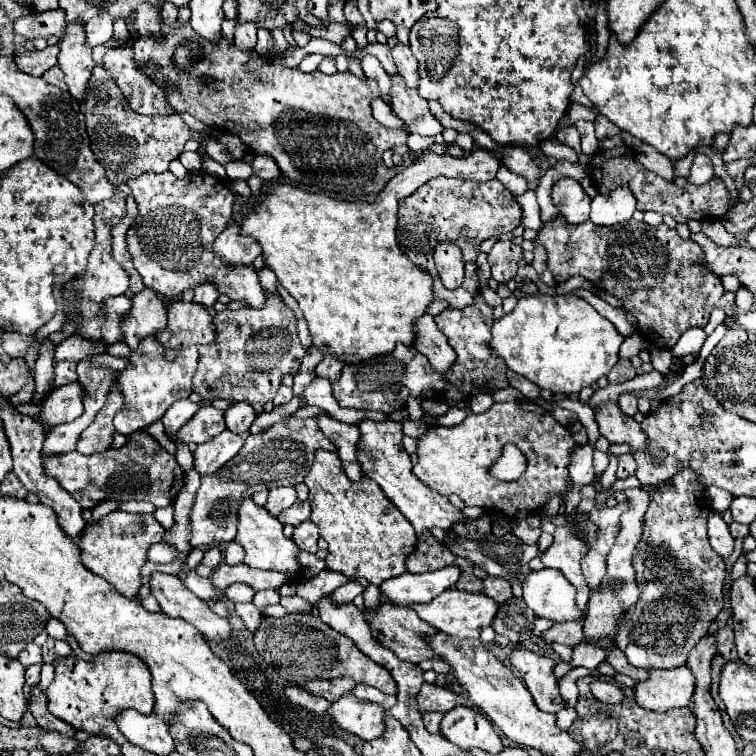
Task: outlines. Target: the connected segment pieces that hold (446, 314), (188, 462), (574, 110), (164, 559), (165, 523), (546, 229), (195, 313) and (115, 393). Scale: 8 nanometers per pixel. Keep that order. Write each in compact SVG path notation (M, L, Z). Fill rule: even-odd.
M475 295L473 303L465 309L445 309L435 317L437 327L445 333L449 345L457 353L457 361L453 369L447 373L447 381L457 385L465 397L473 397L477 393L495 393L499 389L509 387L507 383L507 367L505 361L495 355L487 345L491 341L491 325L493 325L493 307L489 307L483 295Z
M176 443L177 453L175 455L177 463L184 472L188 472L193 468L193 454L190 452L188 446L183 443Z
M573 103L571 109L567 111L567 115L561 119L559 127L567 127L569 123L575 123L575 121L580 119L594 121L596 119L596 114L592 110L579 105L579 103Z
M161 541L161 543L153 545L153 549L149 549L149 561L153 561L153 563L171 563L175 559L175 555L177 555L177 551L167 547L165 541Z
M169 505L165 508L157 508L153 513L155 519L163 526L165 530L170 529L173 526L174 508L173 505Z
M561 217L553 223L545 223L535 239L547 249L547 267L555 277L561 275L565 267L565 279L555 281L563 283L571 275L581 275L599 289L609 291L637 317L641 335L651 343L673 347L687 329L705 327L715 307L725 309L727 317L735 315L735 293L725 291L721 279L705 267L701 247L681 239L677 231L665 223L659 227L635 219L613 227L597 227L591 221L583 225L565 223L565 245L561 227Z
M177 301L169 305L169 325L157 341L169 349L183 349L189 345L215 343L215 325L209 311L201 305Z
M113 383L107 395L107 403L97 413L95 421L81 433L77 441L77 451L81 451L83 455L93 455L93 453L109 449L113 443L113 435L115 435L113 417L121 407L123 407L123 395L121 395L119 385Z

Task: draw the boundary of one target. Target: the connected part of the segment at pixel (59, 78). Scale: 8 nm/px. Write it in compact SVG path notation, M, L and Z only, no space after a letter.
M57 67L47 69L47 71L43 73L43 79L45 79L47 83L51 83L51 85L59 87L61 91L65 91L65 83L63 83L63 73L61 73L61 69L57 69Z

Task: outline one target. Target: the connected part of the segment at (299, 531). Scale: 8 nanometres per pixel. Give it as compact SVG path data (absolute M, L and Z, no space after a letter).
M305 521L299 527L295 527L293 541L299 545L299 549L317 553L317 539L319 539L319 529L313 521Z

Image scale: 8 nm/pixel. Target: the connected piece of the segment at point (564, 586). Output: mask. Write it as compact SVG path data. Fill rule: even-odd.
M533 571L523 585L523 599L537 617L561 621L579 621L585 617L575 603L575 587L557 571Z

